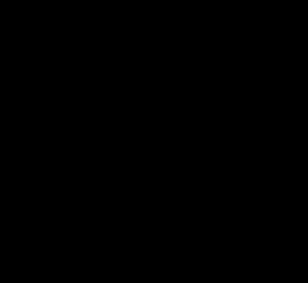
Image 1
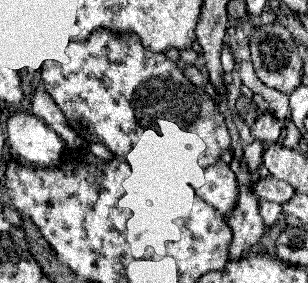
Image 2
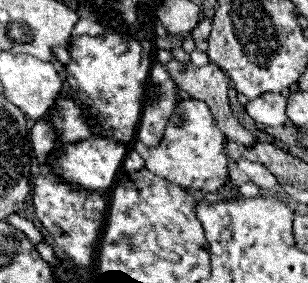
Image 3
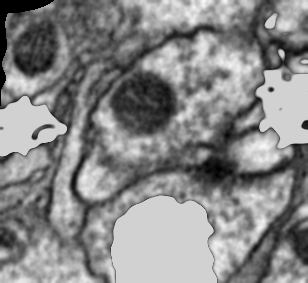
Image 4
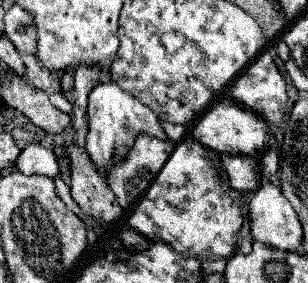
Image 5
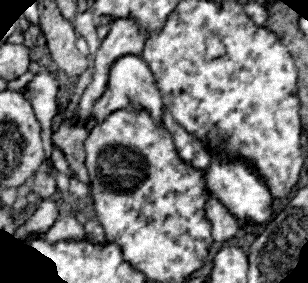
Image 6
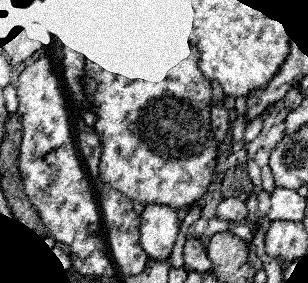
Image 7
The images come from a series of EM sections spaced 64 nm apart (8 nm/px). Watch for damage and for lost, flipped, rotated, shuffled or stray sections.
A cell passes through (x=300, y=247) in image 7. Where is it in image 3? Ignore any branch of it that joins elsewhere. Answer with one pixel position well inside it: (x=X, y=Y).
(x=304, y=107)

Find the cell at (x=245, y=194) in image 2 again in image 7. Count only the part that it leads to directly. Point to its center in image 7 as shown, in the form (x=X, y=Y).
(x=155, y=277)

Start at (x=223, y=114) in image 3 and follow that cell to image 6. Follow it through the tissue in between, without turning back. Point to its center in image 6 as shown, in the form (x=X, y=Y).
(x=68, y=138)

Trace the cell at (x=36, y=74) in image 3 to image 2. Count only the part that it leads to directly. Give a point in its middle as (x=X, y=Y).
(x=0, y=75)

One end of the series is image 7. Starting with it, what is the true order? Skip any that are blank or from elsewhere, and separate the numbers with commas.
7, 2, 4, 6, 5, 3

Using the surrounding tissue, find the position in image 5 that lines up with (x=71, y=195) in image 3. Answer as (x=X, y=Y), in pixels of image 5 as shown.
(x=246, y=96)

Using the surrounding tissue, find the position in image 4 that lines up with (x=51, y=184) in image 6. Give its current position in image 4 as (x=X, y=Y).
(x=96, y=46)

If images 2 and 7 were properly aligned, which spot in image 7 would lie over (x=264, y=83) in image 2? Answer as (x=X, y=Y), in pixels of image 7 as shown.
(x=267, y=168)

